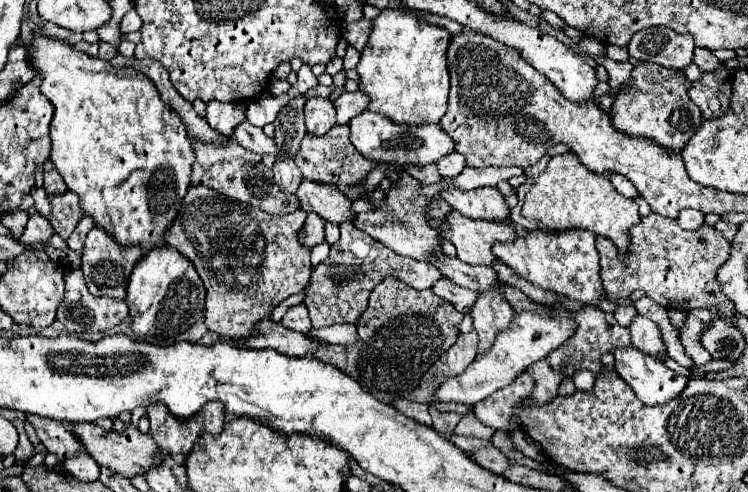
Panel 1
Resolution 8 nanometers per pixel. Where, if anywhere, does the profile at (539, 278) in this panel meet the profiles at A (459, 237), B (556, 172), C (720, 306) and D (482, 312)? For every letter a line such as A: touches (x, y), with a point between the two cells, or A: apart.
A: touches (502, 243)
B: touches (563, 231)
C: touches (599, 263)
D: apart

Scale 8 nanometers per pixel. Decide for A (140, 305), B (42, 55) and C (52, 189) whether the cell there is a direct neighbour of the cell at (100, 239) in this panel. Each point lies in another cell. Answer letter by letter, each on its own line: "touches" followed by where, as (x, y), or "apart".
A: touches (130, 274)
B: touches (115, 241)
C: apart

